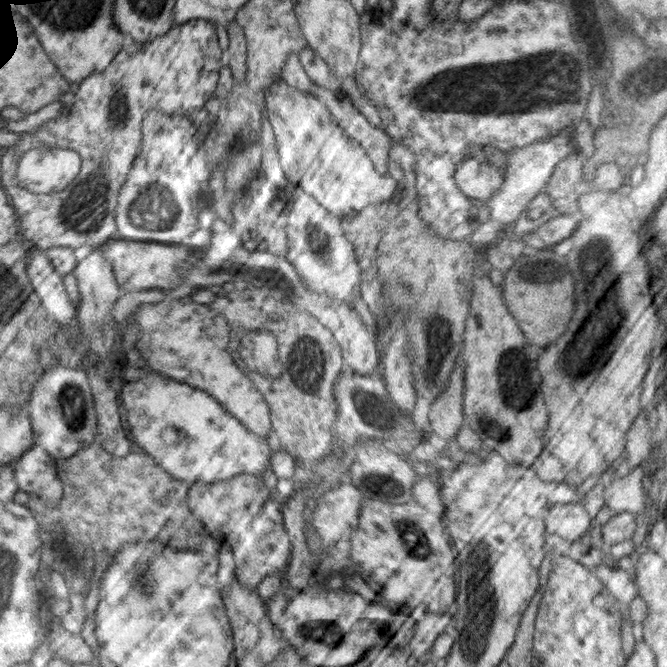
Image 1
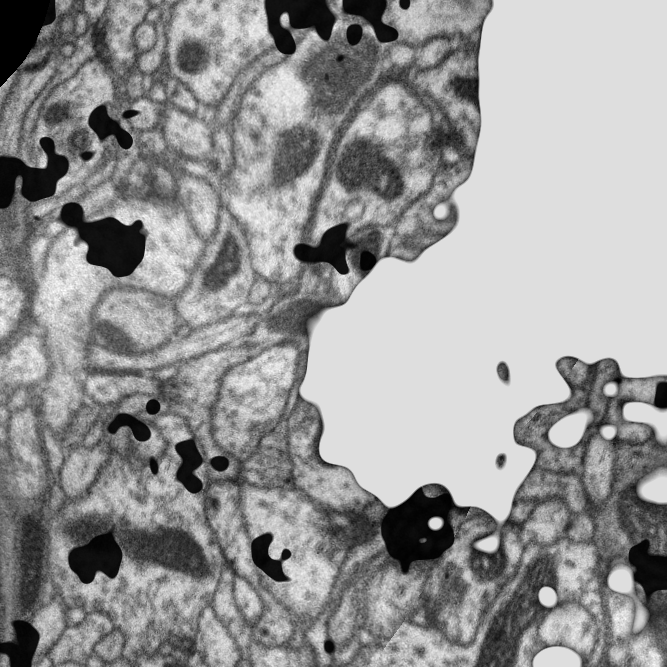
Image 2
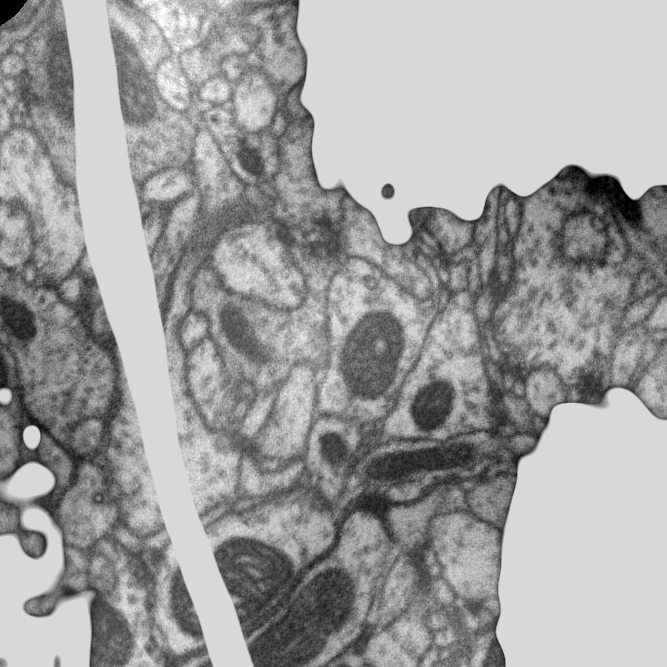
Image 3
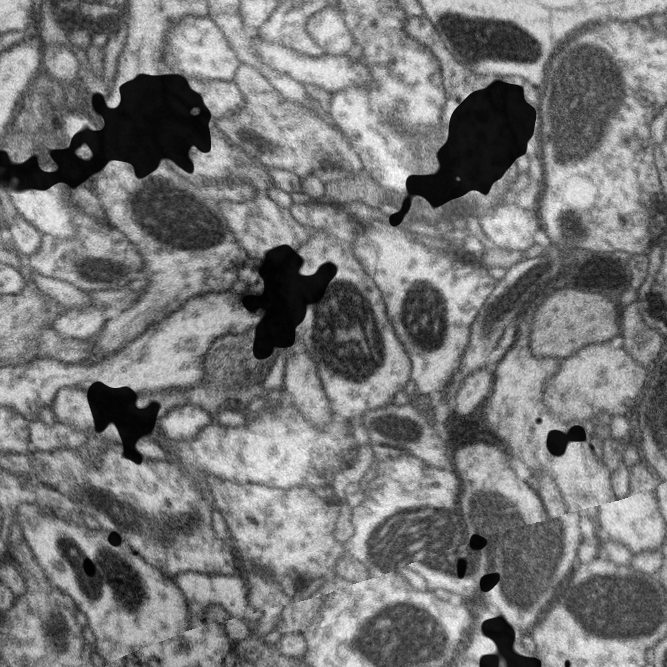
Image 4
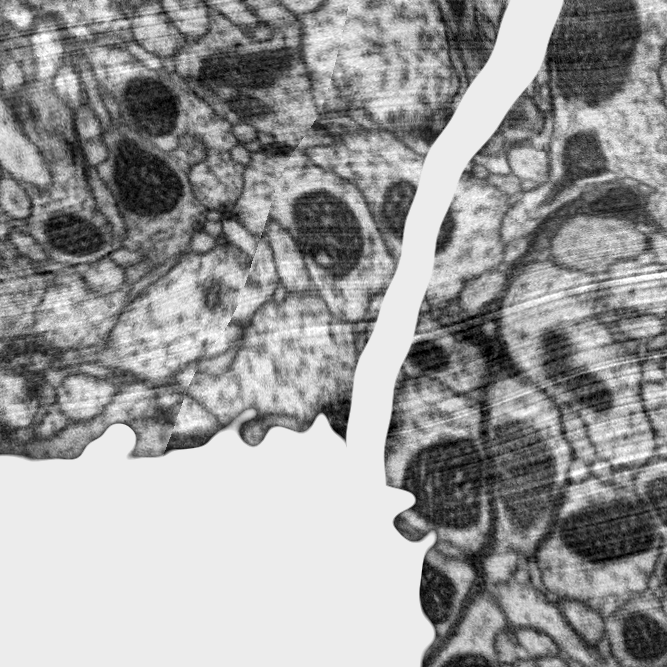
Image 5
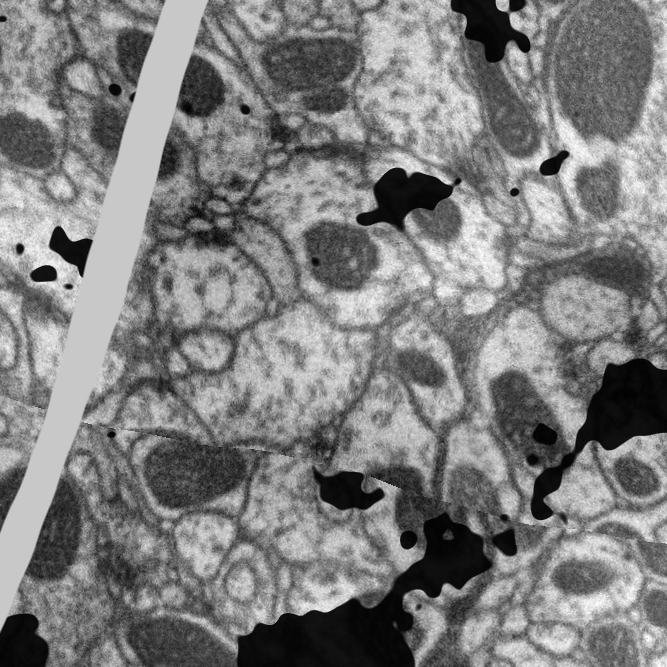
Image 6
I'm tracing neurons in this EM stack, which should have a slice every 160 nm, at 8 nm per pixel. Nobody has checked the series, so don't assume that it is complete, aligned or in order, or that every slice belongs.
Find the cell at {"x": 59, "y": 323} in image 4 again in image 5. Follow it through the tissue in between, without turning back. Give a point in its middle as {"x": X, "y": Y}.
{"x": 102, "y": 276}

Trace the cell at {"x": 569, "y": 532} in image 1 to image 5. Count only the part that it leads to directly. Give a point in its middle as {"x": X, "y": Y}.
{"x": 547, "y": 313}

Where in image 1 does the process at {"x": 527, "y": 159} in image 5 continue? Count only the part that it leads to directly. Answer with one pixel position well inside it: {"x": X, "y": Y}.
{"x": 478, "y": 178}

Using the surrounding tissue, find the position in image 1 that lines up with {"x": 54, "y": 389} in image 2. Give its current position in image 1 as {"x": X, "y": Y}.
{"x": 603, "y": 198}

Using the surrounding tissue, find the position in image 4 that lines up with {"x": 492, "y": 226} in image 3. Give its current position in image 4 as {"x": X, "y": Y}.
{"x": 339, "y": 137}

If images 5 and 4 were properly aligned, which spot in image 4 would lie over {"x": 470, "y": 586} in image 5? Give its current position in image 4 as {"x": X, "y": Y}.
{"x": 467, "y": 632}

